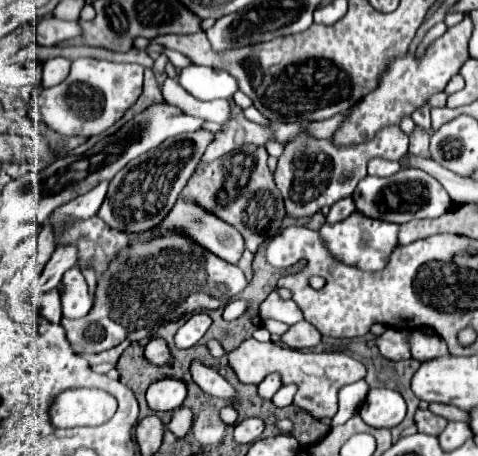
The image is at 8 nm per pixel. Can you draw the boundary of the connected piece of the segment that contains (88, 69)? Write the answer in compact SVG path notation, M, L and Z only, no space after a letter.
M78 58L72 62L70 76L52 88L42 88L40 112L48 128L62 136L92 138L116 124L124 112L136 104L142 94L144 66L140 64L114 64L94 58Z

